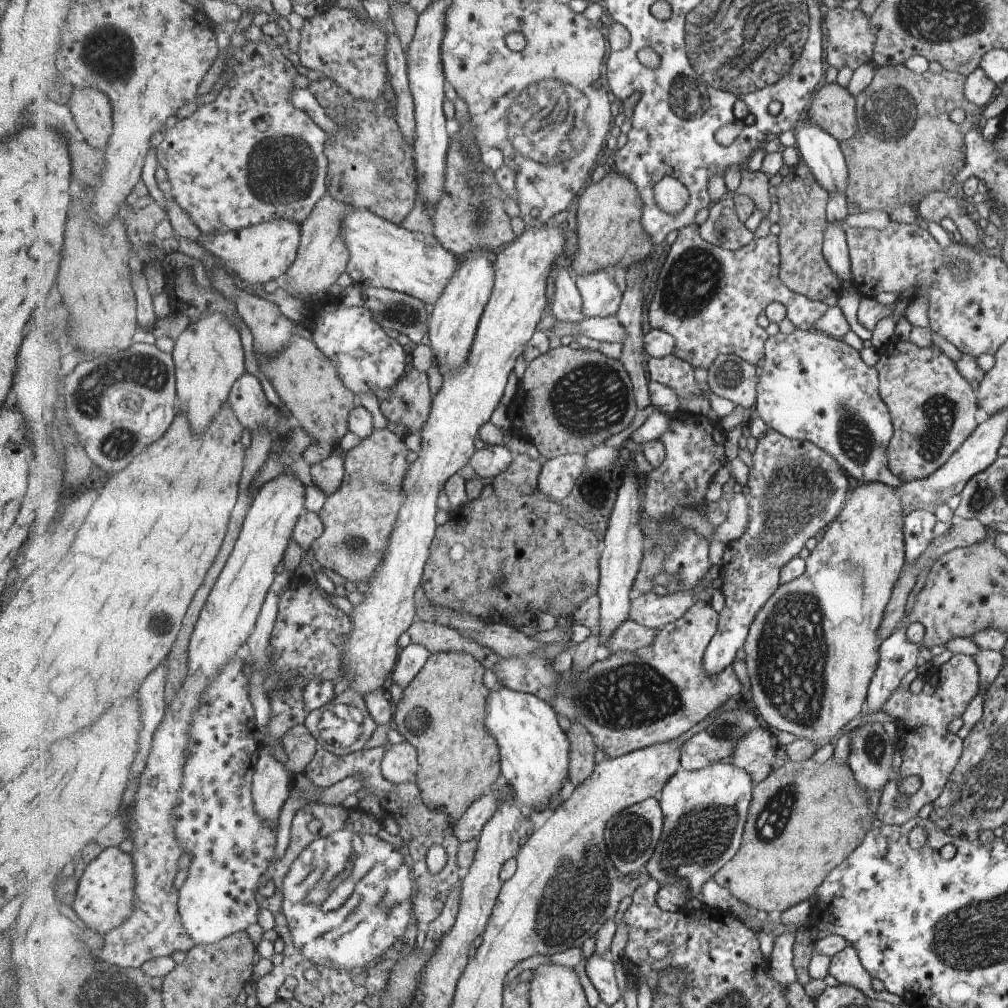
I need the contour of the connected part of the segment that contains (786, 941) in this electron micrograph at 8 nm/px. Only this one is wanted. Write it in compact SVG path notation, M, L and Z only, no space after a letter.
M785 932L776 938L769 958L771 977L783 986L798 982L797 970L793 964L793 946L795 946L795 934Z

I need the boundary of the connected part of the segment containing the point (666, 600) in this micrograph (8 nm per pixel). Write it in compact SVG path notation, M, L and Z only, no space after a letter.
M695 588L660 596L648 590L631 602L629 619L645 628L661 630L683 618L694 605Z

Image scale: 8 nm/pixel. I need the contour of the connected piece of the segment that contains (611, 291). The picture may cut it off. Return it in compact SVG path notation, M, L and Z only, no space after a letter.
M611 270L579 275L576 281L582 294L585 316L609 317L617 314L623 300L623 291L617 288Z

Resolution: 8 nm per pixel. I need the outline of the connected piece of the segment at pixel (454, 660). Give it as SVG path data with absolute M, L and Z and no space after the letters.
M467 652L432 653L429 660L427 660L427 664L421 669L421 672L417 674L415 680L404 690L403 701L400 702L394 713L394 722L397 724L397 731L403 736L404 740L413 743L415 748L417 748L417 764L419 764L419 768L417 768L414 782L419 788L421 801L427 808L441 811L443 815L453 823L459 821L474 802L477 802L482 795L493 788L502 774L500 748L497 744L497 740L495 740L495 736L493 736L493 732L487 728L487 702L489 702L488 698L491 696L491 690L483 684L485 669L483 664L481 664L473 654Z

